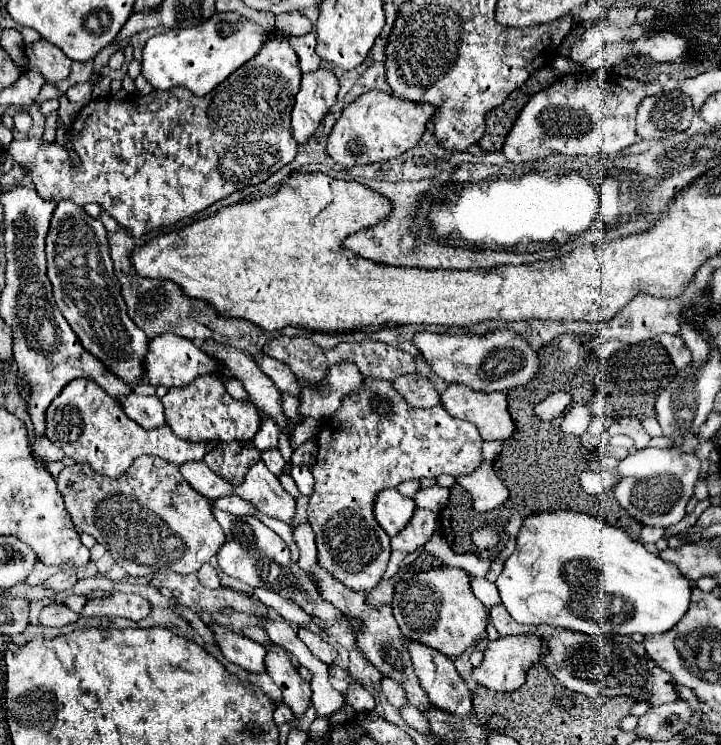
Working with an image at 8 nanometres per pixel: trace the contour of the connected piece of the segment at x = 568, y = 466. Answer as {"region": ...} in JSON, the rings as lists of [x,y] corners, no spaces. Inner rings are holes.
{"region":[[[521,321],[521,323],[507,323],[513,333],[527,337],[529,343],[545,343],[537,355],[541,359],[541,371],[533,381],[529,381],[525,387],[515,387],[507,391],[509,399],[509,411],[513,419],[517,421],[515,435],[503,443],[503,451],[495,461],[495,473],[505,481],[509,487],[509,493],[515,495],[515,509],[521,511],[521,515],[533,515],[545,509],[577,509],[587,511],[595,515],[601,521],[607,521],[609,525],[623,527],[633,539],[639,539],[641,525],[629,517],[621,505],[617,505],[617,499],[613,497],[613,487],[609,487],[605,493],[593,495],[583,491],[579,483],[579,475],[583,471],[605,471],[605,463],[599,457],[593,455],[565,455],[571,451],[571,447],[565,447],[565,435],[549,435],[549,423],[541,421],[533,407],[545,399],[547,395],[555,391],[565,391],[565,323],[555,321]]]}

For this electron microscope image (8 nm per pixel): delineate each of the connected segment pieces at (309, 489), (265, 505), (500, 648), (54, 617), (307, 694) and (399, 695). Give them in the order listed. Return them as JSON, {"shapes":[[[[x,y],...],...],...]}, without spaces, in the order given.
{"shapes":[[[[293,467],[291,469],[291,477],[295,479],[301,495],[309,497],[313,493],[313,483],[315,481],[313,481],[313,475],[311,475],[311,471],[307,467]]],[[[259,461],[255,463],[247,475],[245,481],[235,487],[235,493],[251,501],[261,513],[281,519],[287,524],[292,524],[295,519],[295,499],[281,487],[279,479],[265,469],[265,465]]],[[[515,635],[515,637],[501,637],[497,641],[491,641],[485,649],[483,663],[473,669],[473,679],[477,685],[487,687],[491,691],[515,691],[525,683],[527,669],[539,661],[543,653],[541,639],[535,635]]],[[[53,601],[43,607],[43,611],[39,615],[39,623],[51,625],[51,627],[61,627],[61,625],[69,625],[69,623],[77,621],[79,617],[81,615],[75,615],[63,601]]],[[[273,645],[267,651],[265,665],[267,665],[267,673],[271,675],[275,685],[279,685],[283,691],[283,703],[287,703],[291,707],[295,717],[301,717],[307,711],[307,707],[311,705],[311,687],[307,681],[303,681],[299,677],[297,669],[289,663],[287,651]]],[[[383,679],[383,681],[381,681],[381,693],[387,697],[387,701],[389,701],[395,709],[403,709],[403,707],[409,705],[403,687],[401,687],[399,683],[395,683],[393,679]]]]}

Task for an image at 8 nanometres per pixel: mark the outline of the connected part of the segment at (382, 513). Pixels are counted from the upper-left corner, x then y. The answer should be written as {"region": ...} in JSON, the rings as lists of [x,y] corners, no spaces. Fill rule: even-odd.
{"region":[[[387,489],[377,495],[373,509],[375,509],[375,519],[379,521],[379,525],[391,537],[395,537],[411,521],[417,505],[413,499],[403,497],[397,489]]]}

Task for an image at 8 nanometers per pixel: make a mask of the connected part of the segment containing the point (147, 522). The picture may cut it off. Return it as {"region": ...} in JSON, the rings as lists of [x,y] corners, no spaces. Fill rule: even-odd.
{"region":[[[137,457],[133,465],[117,479],[93,473],[93,469],[87,463],[73,463],[63,467],[63,471],[57,477],[57,487],[65,499],[65,507],[77,531],[93,535],[97,543],[101,543],[111,553],[115,563],[137,579],[153,577],[155,573],[163,571],[179,575],[195,573],[217,553],[217,549],[225,541],[223,529],[211,513],[209,501],[201,497],[185,481],[185,477],[181,477],[179,465],[163,461],[159,457]]]}

